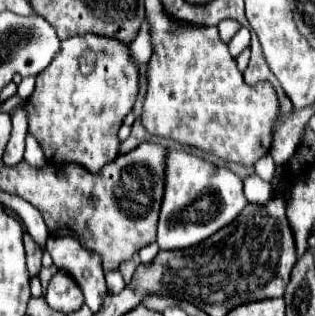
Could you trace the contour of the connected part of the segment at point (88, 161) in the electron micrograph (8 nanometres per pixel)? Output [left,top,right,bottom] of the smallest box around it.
[27,34,139,172]

